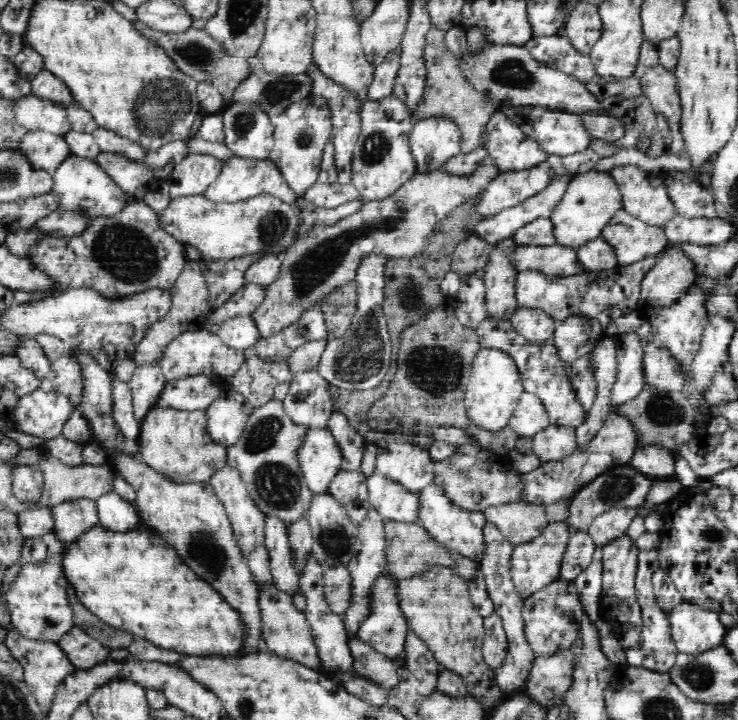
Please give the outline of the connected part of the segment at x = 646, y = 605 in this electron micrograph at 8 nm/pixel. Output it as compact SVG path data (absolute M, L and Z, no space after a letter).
M656 549L641 550L637 555L634 588L636 589L635 595L640 607L643 627L641 630L640 642L638 642L636 648L627 650L625 655L627 666L668 673L676 662L679 650L677 649L671 633L672 629L668 618L668 612L665 612L656 602L655 592L653 591L654 573L661 568L659 559L660 554Z

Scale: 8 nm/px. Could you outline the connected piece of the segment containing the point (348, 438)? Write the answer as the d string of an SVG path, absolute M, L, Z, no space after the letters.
M340 414L332 416L327 426L341 454L341 470L361 471L364 462L364 438L350 427Z

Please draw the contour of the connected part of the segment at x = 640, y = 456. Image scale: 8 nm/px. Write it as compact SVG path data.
M649 446L649 447L637 447L634 456L630 462L632 466L637 471L645 474L652 482L660 481L674 481L675 480L675 458L672 451L668 448L662 446Z

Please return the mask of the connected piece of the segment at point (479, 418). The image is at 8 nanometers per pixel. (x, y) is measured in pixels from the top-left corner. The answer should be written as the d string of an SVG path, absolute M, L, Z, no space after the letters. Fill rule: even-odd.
M483 347L475 356L464 395L465 410L472 425L496 433L508 428L524 392L523 380L515 360L504 351Z

